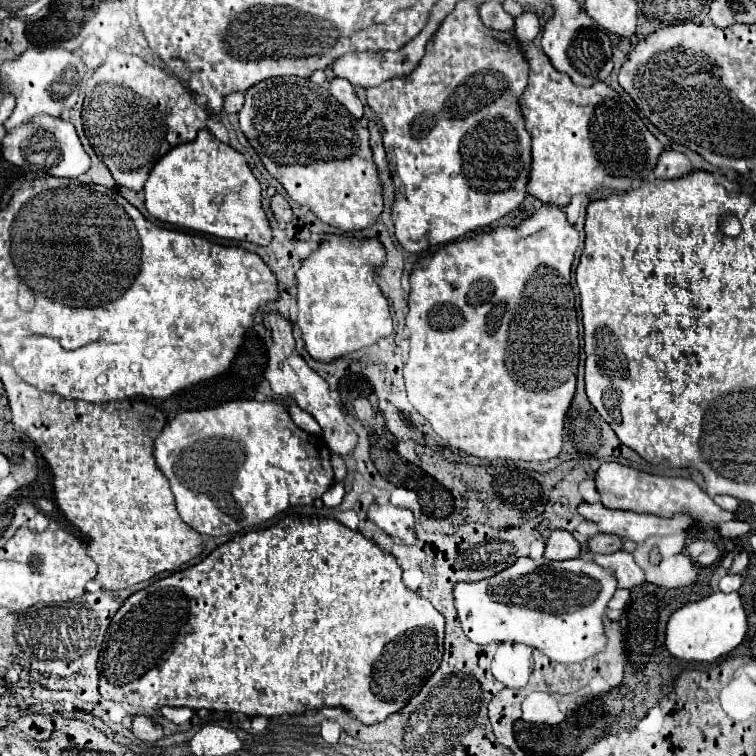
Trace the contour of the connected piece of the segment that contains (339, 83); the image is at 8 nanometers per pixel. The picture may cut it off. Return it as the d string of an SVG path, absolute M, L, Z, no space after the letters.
M334 78L330 80L330 94L342 104L348 108L350 114L354 114L356 118L362 116L362 102L358 100L358 96L354 94L354 88L348 80L344 78Z

